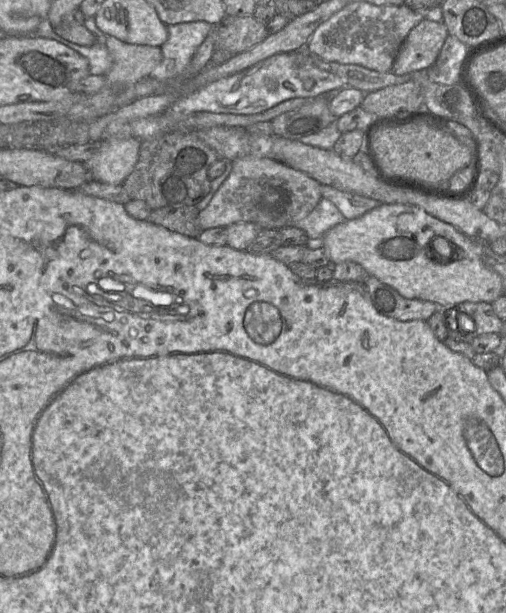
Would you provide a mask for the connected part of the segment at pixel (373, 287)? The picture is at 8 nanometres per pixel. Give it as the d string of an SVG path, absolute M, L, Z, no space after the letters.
M372 275L365 280L365 285L376 310L400 321L427 321L439 308L433 301L405 298L393 287Z

